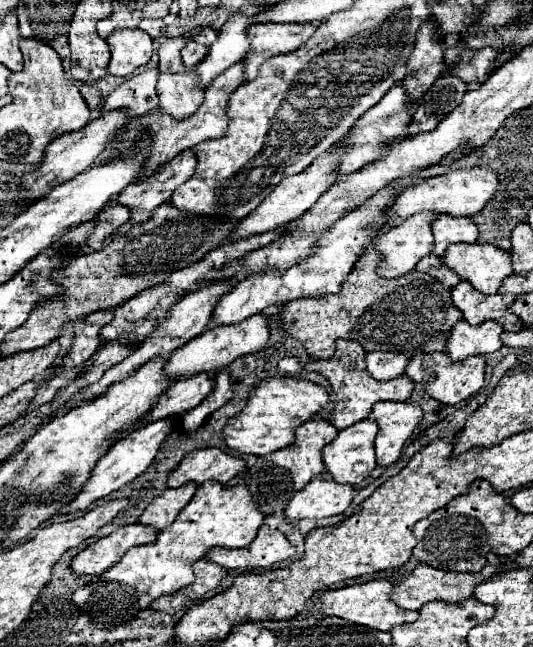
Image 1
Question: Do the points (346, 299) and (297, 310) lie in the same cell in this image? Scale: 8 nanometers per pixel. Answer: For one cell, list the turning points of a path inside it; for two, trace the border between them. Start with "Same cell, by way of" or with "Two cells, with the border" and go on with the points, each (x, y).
Same cell, by way of (321, 306), (295, 306)

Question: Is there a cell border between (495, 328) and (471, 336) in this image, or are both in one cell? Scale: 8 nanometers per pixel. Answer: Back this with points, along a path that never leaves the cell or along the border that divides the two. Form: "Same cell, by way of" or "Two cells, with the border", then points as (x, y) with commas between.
Same cell, by way of (489, 325)

